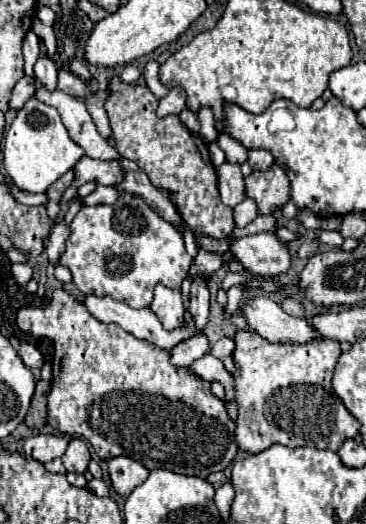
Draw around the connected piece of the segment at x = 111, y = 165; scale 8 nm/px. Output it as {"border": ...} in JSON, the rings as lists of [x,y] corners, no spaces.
{"border":[[[83,156],[75,168],[75,178],[71,182],[71,186],[65,190],[61,198],[60,204],[75,200],[77,198],[77,188],[83,186],[85,182],[95,182],[95,184],[107,184],[107,186],[117,186],[119,184],[119,164],[115,164],[115,160],[111,162],[103,162],[103,160],[93,160]]]}

